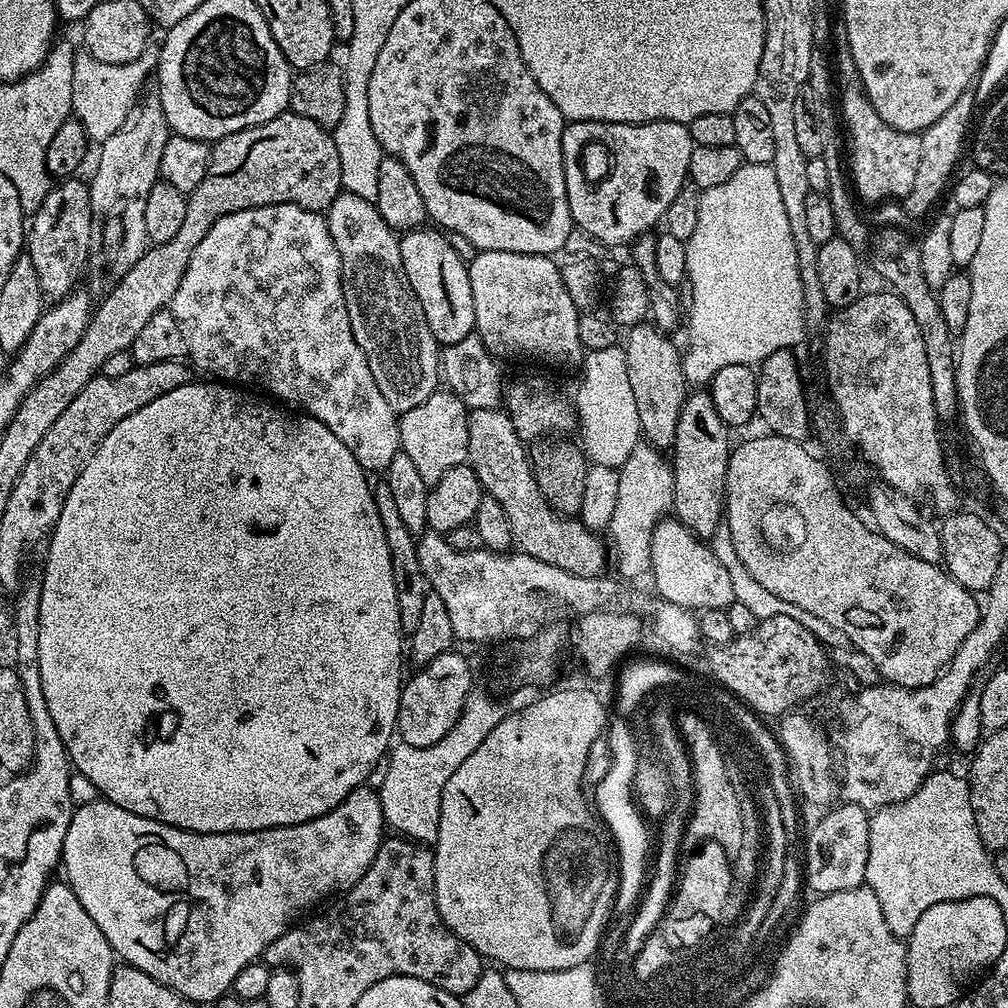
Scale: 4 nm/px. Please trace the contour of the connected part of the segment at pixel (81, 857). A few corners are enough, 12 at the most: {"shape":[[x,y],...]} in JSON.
{"shape":[[378,796],[187,832],[97,798],[63,879],[123,963],[212,1006],[366,874]]}

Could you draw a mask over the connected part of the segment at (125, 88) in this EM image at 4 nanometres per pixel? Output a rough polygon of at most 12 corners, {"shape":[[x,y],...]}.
{"shape":[[158,52],[134,62],[74,58],[72,110],[89,141],[122,128]]}

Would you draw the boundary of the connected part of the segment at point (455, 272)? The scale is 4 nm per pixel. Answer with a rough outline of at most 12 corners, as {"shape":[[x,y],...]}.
{"shape":[[432,226],[400,236],[437,345],[474,332],[468,265]]}

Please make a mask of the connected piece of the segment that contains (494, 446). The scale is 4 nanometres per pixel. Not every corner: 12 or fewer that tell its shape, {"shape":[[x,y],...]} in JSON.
{"shape":[[499,407],[468,414],[468,458],[515,547],[578,578],[610,552],[546,502]]}

